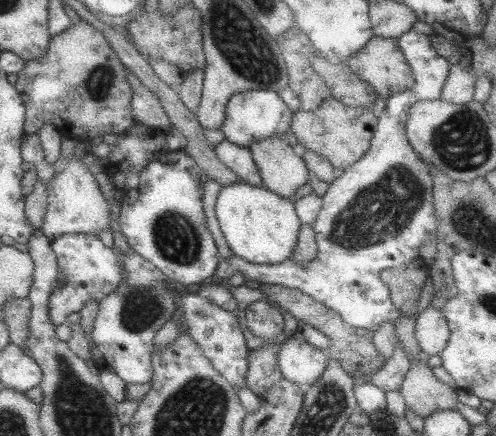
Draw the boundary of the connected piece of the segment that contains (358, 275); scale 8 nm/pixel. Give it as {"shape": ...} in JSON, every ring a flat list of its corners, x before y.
{"shape":[[406,32,398,37,397,44,411,69,413,86,388,96,382,112,377,115,376,128,373,130,368,151,348,168,337,173,335,180,328,183,326,192,321,196,321,207,316,220,311,224,317,246,316,256,306,265,298,265,292,260,275,265,252,264,237,256,220,259,217,270,207,282,229,279,240,272,246,283,257,285,266,283,298,290,314,298,324,306,334,310,348,325,372,332,384,321,396,321,400,311,392,304,385,282,379,278,382,269,401,267,420,256,419,246,436,236,436,210,434,210,432,176,425,161,418,158,405,138,404,126,410,105,416,101,440,98,450,64,431,47,428,35]]}

